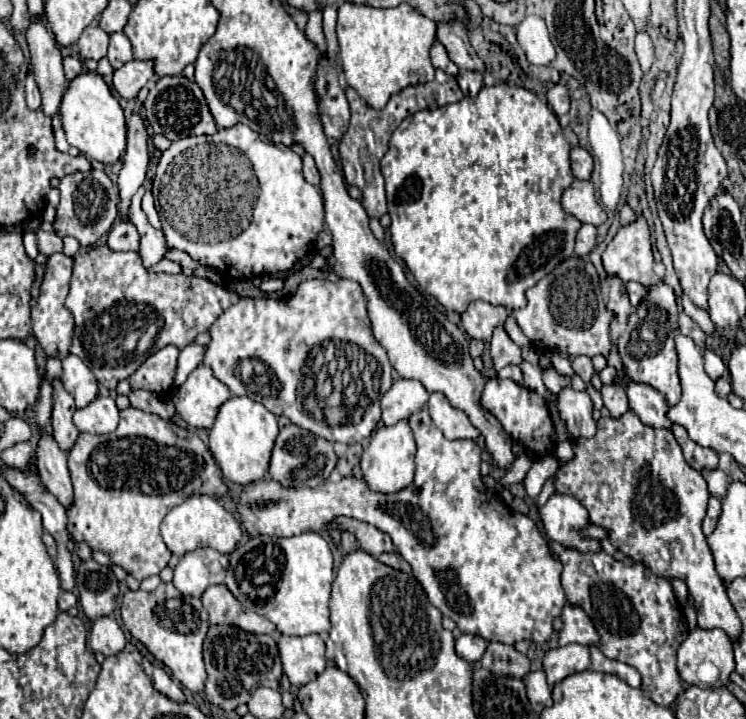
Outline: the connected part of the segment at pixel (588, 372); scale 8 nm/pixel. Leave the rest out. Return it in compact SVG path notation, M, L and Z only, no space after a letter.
M574 356L570 362L572 362L574 372L588 384L590 378L592 378L592 374L594 374L594 368L592 368L590 358L588 358L588 356Z

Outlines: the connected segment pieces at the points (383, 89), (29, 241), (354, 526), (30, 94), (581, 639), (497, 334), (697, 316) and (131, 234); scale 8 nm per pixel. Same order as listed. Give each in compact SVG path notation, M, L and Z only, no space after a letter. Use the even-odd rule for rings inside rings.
M344 2L338 8L340 64L352 86L372 108L384 108L390 96L434 78L430 48L436 42L436 22L408 4L396 8L372 8Z
M24 232L24 248L26 248L26 254L34 260L40 252L38 252L38 238L34 232Z
M338 520L342 530L348 530L356 536L360 548L368 554L372 554L374 558L378 558L382 552L398 552L394 542L390 540L390 536L386 536L384 532L378 532L376 528L370 528L370 524L362 524L356 520Z
M30 72L28 78L26 78L26 102L28 102L28 106L30 106L32 110L40 108L40 104L42 104L42 92L40 92L40 88L38 88L38 84L36 84L32 72Z
M564 606L562 620L564 620L564 628L560 632L560 646L576 642L576 644L600 648L600 634L596 632L592 620L582 612L582 608Z
M496 328L490 340L490 354L492 354L496 370L508 364L519 366L523 361L520 351L513 351L509 354L508 350L521 350L521 348L509 338L504 328Z
M685 294L682 295L680 302L684 312L686 312L707 335L711 335L715 332L715 326L710 320L710 316L706 310L698 308Z
M130 222L116 224L108 234L108 246L112 250L134 250L134 252L138 252L140 236L138 236L138 230L134 228L134 224L130 224Z

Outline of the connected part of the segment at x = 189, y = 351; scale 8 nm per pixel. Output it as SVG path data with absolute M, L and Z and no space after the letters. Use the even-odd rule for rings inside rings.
M190 344L190 346L180 350L178 372L176 372L176 378L174 378L174 384L176 384L174 392L178 390L178 386L182 386L182 382L188 378L188 374L202 364L204 354L206 354L206 346L198 346L198 344Z

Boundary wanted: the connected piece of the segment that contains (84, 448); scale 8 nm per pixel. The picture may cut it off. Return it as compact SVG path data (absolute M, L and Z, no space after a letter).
M136 408L120 412L118 430L112 434L80 434L68 452L68 468L74 486L74 502L70 508L66 508L70 536L76 542L84 540L92 550L110 554L112 562L122 566L136 580L160 574L172 556L160 533L162 518L170 508L182 504L182 500L194 492L208 496L228 494L228 486L222 482L220 468L198 434L182 430L178 424L166 424L164 420L158 420L158 416L146 416L146 412L138 412Z

